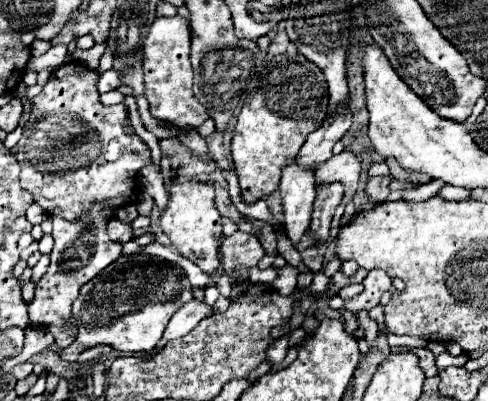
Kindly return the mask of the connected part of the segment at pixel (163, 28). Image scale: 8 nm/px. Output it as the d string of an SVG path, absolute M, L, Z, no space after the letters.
M182 16L156 18L144 40L144 84L146 100L150 104L150 114L176 128L198 128L206 118L206 108L192 94L192 66L190 66L190 42L192 32L188 32L188 20Z

